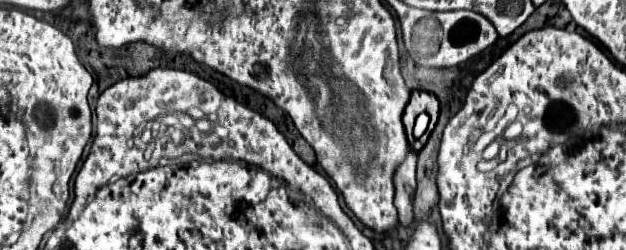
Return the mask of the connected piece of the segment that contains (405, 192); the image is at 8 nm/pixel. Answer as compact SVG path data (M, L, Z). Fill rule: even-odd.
M408 150L406 160L398 166L394 174L394 186L396 186L396 198L394 206L398 208L400 224L410 226L414 222L414 212L412 212L412 198L416 190L416 154Z

